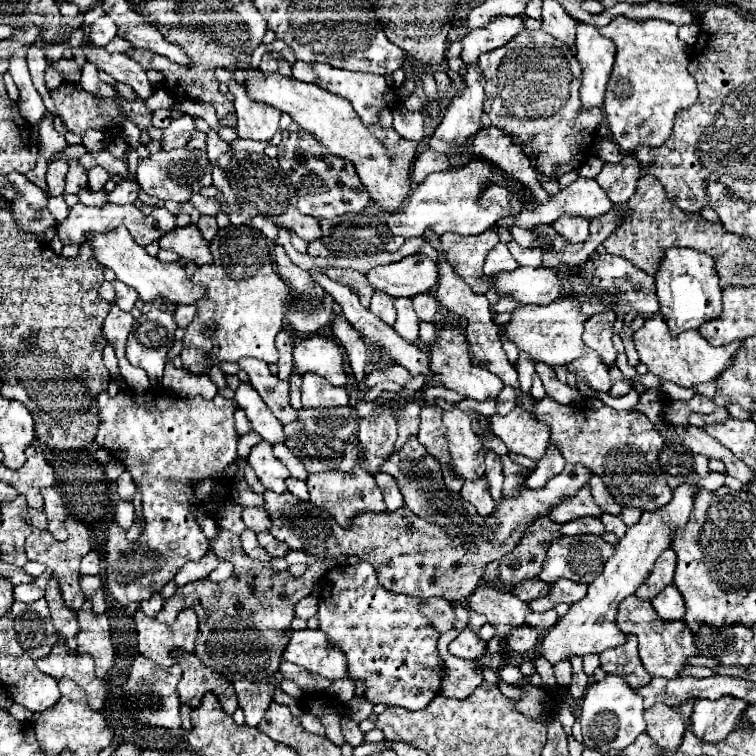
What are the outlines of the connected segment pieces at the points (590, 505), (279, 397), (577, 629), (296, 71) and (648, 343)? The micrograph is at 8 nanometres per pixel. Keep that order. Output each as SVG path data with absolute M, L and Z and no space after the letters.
M588 486L580 488L580 492L576 492L576 496L568 498L568 500L560 500L560 504L556 504L548 510L548 518L556 524L570 522L570 520L576 520L582 516L600 516L600 514L602 512L594 504Z
M243 358L239 360L238 366L248 374L250 384L256 388L256 392L272 408L272 412L282 424L290 424L298 418L298 410L290 406L290 398L288 398L290 382L284 382L278 376L270 374L268 364L256 358Z
M710 472L700 484L696 486L680 486L674 490L674 498L668 506L658 508L656 512L642 512L642 518L638 524L628 528L626 536L620 538L616 544L614 556L604 564L602 574L588 586L588 594L574 602L570 610L546 632L542 642L534 648L532 660L546 658L550 664L556 664L560 660L568 660L572 656L586 656L586 654L602 654L608 648L616 648L626 642L626 634L618 630L616 626L616 614L618 604L638 590L638 586L648 578L648 574L654 568L656 558L670 548L672 544L672 532L676 526L684 526L690 512L692 512L692 498L698 488L706 488L716 492L720 486L724 486L724 474Z
M296 62L292 66L292 76L300 82L310 82L310 84L316 84L336 96L342 96L346 98L356 114L362 118L364 124L378 124L380 120L380 112L382 110L388 110L388 108L396 108L400 104L400 96L398 96L398 90L392 88L384 76L378 76L378 74L370 74L370 72L350 72L350 70L340 70L340 68L334 68L330 64L316 64L316 62Z
M660 314L646 318L644 326L636 330L632 338L640 354L640 362L644 362L652 374L656 374L662 380L670 380L678 386L684 386L684 388L694 388L698 384L716 380L716 376L720 376L726 370L732 354L736 354L742 348L742 342L716 348L708 344L708 340L704 340L698 330L686 330L678 336L672 336L670 328L666 326Z

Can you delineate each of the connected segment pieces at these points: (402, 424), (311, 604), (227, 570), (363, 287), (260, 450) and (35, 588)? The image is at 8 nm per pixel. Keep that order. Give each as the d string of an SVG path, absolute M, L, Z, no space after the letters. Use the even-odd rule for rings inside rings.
M410 400L410 402L404 404L402 410L398 412L398 416L396 416L396 418L398 418L398 440L396 440L396 444L394 444L394 452L398 452L398 450L404 446L406 438L408 438L410 434L416 434L416 432L418 432L420 408L422 408L422 404L420 404L418 400Z
M306 596L296 604L296 618L308 620L316 614L316 608L318 608L318 600L314 596Z
M220 562L218 568L210 572L208 578L214 580L214 582L220 582L220 580L226 580L230 574L232 574L232 564L228 564L228 562Z
M328 268L324 270L324 274L332 280L336 280L338 284L344 284L348 288L352 288L352 292L356 292L356 296L360 298L360 302L368 308L370 306L370 298L374 294L374 288L364 280L364 274L362 272L356 272L356 270L342 270L342 268ZM364 296L366 296L366 302L364 302Z
M264 440L256 444L250 450L246 464L256 472L258 480L264 484L266 490L272 490L272 492L286 490L284 480L290 476L290 472L284 468L284 464L280 464L280 460L276 460L276 456L272 456L272 444Z
M46 570L42 576L34 578L32 582L16 586L16 588L14 588L14 598L20 600L20 602L24 602L24 604L30 604L30 602L34 602L34 600L40 600L40 598L44 596L44 590L46 590L46 584L48 584L50 576L52 576L50 570Z

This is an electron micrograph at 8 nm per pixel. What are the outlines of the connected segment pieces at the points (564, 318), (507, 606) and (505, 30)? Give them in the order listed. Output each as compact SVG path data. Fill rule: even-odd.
M554 300L546 306L520 306L512 312L510 322L502 324L498 334L508 336L520 352L530 354L534 362L544 362L548 366L556 364L568 364L576 358L580 358L584 342L582 342L582 328L588 316L580 312L580 304L576 300Z
M478 586L468 598L468 608L488 618L496 628L496 638L508 636L510 630L522 626L526 616L532 612L530 606L518 600L512 592L502 592L492 586Z
M518 14L518 16L512 16L512 18L510 16L496 16L486 28L470 32L462 40L462 46L464 46L462 60L464 60L464 64L472 66L478 60L480 54L504 46L522 28L524 28L524 22Z

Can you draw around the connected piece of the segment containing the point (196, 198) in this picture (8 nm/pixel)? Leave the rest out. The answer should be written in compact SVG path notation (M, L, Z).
M192 194L188 200L200 214L216 214L220 210L220 204L214 198L204 198L202 194Z

